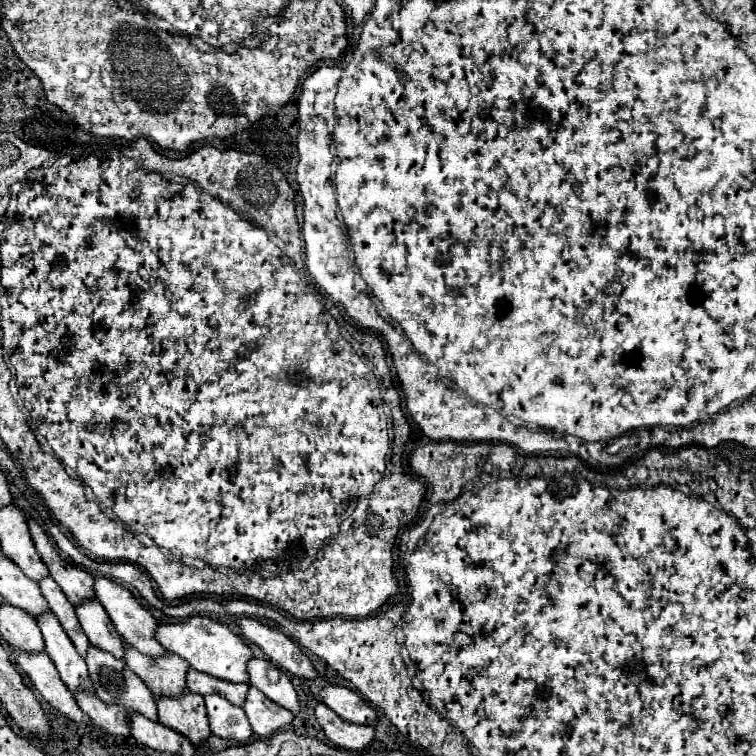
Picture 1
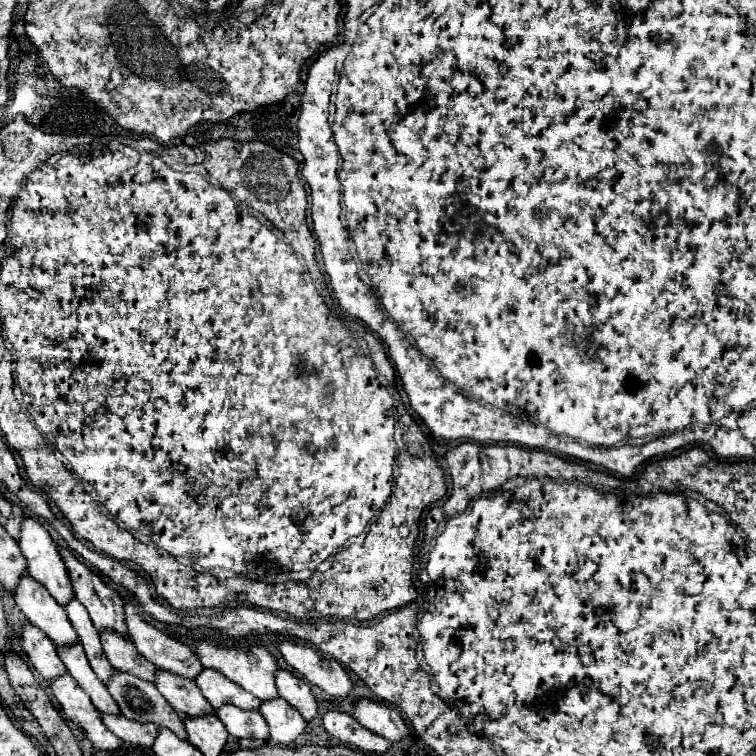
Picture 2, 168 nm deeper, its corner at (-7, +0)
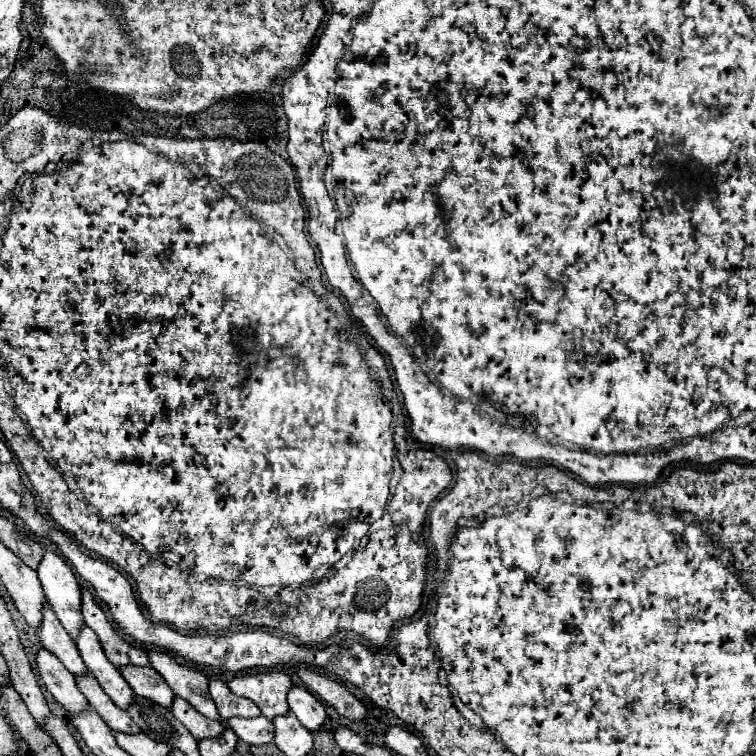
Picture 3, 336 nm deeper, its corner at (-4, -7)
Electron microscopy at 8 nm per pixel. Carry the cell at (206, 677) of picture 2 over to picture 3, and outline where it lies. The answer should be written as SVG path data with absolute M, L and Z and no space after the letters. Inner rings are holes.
M210 681L210 695L224 719L230 717L258 717L260 709L246 697L234 695L224 681Z

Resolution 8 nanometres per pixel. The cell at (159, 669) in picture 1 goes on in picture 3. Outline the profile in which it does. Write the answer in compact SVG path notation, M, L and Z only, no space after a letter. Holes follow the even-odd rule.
M180 697L174 699L172 713L198 741L200 739L214 739L224 731L224 727L220 723L200 715L190 703L184 703L184 699L180 699Z

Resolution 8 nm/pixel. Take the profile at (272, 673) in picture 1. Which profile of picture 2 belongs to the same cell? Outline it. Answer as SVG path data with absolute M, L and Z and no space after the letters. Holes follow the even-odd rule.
M279 668L275 672L275 686L279 696L287 700L293 708L297 708L307 722L317 714L317 700L311 692L311 686L303 678L295 676L289 670Z

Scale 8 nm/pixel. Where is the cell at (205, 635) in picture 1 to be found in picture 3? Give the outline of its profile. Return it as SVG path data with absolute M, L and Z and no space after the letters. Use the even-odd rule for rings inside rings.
M276 669L260 671L256 675L236 677L230 681L230 691L252 699L264 717L274 719L276 715L288 715L286 695L292 687L292 679Z

